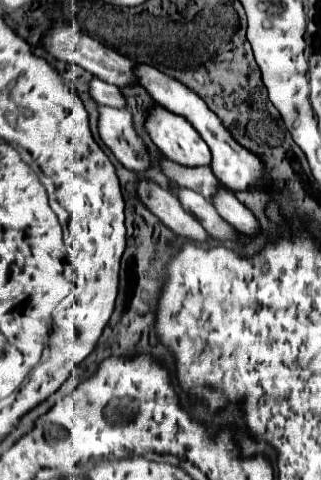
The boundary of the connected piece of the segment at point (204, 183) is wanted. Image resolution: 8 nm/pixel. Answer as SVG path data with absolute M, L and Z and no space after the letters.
M165 157L159 161L159 165L169 181L173 181L179 187L193 189L193 191L201 193L205 199L211 199L211 195L219 189L219 183L217 183L213 171L209 171L209 167L185 167L185 165L173 163Z

